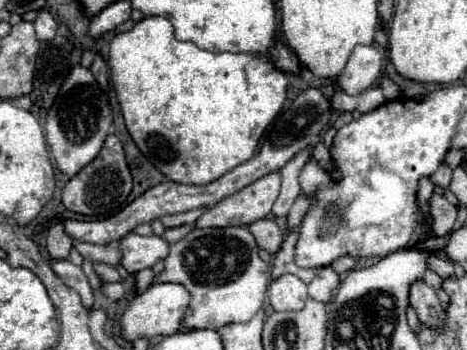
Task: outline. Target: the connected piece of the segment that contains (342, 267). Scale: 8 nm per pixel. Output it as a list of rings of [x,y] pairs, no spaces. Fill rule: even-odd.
[[[350,255],[338,257],[338,259],[332,263],[332,267],[334,267],[340,275],[344,275],[344,273],[348,273],[348,271],[354,269],[354,257],[350,257]]]

